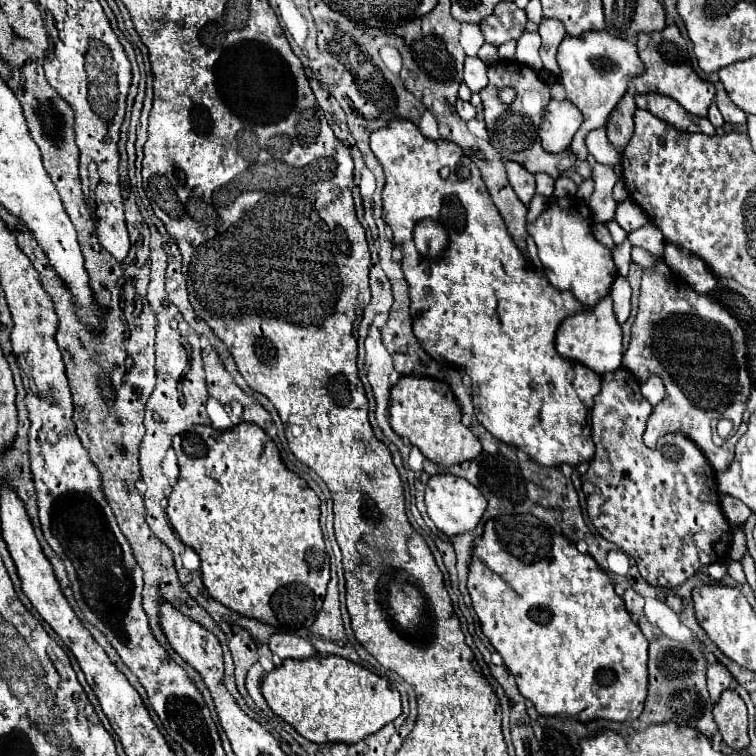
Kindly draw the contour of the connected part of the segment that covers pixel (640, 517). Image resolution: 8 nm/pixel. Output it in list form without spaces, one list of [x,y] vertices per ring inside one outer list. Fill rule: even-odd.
[[[620,367],[612,373],[606,373],[602,375],[602,389],[600,393],[594,397],[594,407],[592,407],[592,439],[594,439],[594,445],[596,445],[596,455],[594,459],[590,461],[588,465],[588,471],[582,475],[582,491],[586,495],[586,511],[588,511],[588,517],[592,519],[594,527],[600,531],[600,535],[610,541],[610,543],[616,543],[624,553],[632,555],[638,569],[640,569],[640,575],[654,587],[678,587],[682,585],[684,581],[688,581],[700,567],[706,567],[710,563],[716,563],[720,561],[722,557],[726,557],[726,551],[728,551],[728,545],[732,541],[732,529],[720,509],[720,501],[718,501],[718,493],[714,491],[714,469],[710,467],[708,459],[704,459],[702,451],[696,447],[694,441],[690,441],[688,437],[684,437],[682,433],[668,433],[664,437],[658,439],[658,445],[656,449],[648,449],[644,443],[642,443],[642,433],[646,429],[646,421],[648,417],[652,415],[652,405],[646,403],[644,395],[640,393],[640,381],[634,377],[632,371]]]

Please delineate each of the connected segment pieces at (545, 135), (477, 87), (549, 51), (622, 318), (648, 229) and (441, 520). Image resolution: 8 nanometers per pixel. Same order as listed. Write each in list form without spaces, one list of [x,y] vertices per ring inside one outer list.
[[[550,99],[538,131],[544,151],[548,153],[566,151],[580,125],[582,125],[582,113],[572,101]]]
[[[466,57],[466,67],[464,67],[464,83],[468,85],[468,89],[472,93],[482,91],[488,85],[488,77],[486,77],[488,65],[478,59],[478,57]]]
[[[542,19],[542,23],[538,25],[538,33],[542,37],[542,61],[544,67],[548,71],[552,71],[554,75],[560,75],[560,67],[556,63],[556,49],[562,43],[562,39],[566,37],[566,29],[562,27],[562,23],[554,21],[554,19]]]
[[[618,275],[612,284],[610,297],[614,299],[614,313],[618,323],[626,323],[626,319],[630,317],[631,312],[631,296],[632,289],[626,277]]]
[[[648,222],[644,227],[628,233],[628,237],[630,237],[634,247],[642,247],[650,255],[662,257],[662,253],[664,253],[664,235],[662,235],[662,231],[658,231],[658,227],[654,223]]]
[[[452,473],[434,475],[426,483],[426,511],[428,511],[430,519],[434,521],[434,525],[448,537],[472,531],[478,525],[478,521],[482,519],[486,505],[488,503],[484,499],[484,495],[472,483],[468,483],[462,477],[452,475]]]

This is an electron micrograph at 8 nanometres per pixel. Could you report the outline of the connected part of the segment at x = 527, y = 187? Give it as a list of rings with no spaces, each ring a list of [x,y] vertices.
[[[514,161],[506,163],[506,173],[508,173],[508,181],[510,181],[512,189],[516,191],[516,195],[520,197],[520,201],[524,205],[528,205],[530,199],[534,197],[534,193],[536,193],[534,175],[528,173],[520,163],[514,163]]]

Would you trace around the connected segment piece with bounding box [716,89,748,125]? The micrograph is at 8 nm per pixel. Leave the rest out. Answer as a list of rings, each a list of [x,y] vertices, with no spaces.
[[[720,89],[720,91],[716,93],[716,105],[718,105],[720,113],[724,115],[724,121],[736,123],[736,125],[744,125],[744,123],[746,123],[746,117],[748,117],[748,115],[730,101],[730,97],[726,95],[724,89]]]

